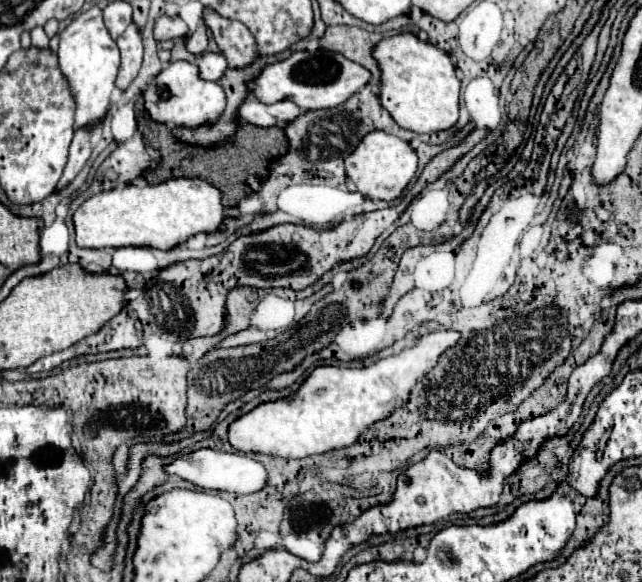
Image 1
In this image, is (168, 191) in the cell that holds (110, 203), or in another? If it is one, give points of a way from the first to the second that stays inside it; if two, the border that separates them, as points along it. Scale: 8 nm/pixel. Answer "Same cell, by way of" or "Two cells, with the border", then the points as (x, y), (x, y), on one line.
Same cell, by way of (139, 215)

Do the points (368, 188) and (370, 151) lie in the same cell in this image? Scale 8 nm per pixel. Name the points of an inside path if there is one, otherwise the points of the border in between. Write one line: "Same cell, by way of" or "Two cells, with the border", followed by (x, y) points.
Same cell, by way of (367, 170)

